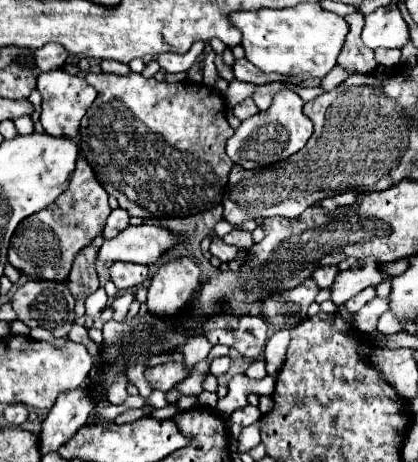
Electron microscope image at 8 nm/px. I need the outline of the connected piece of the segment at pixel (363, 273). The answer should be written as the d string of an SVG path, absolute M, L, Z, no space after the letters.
M365 257L363 261L357 261L351 269L341 271L335 279L335 283L331 285L331 301L335 305L343 305L345 301L349 301L349 297L357 295L361 289L373 285L377 287L379 283L391 279L385 271L381 271L381 261L377 261L375 257Z

